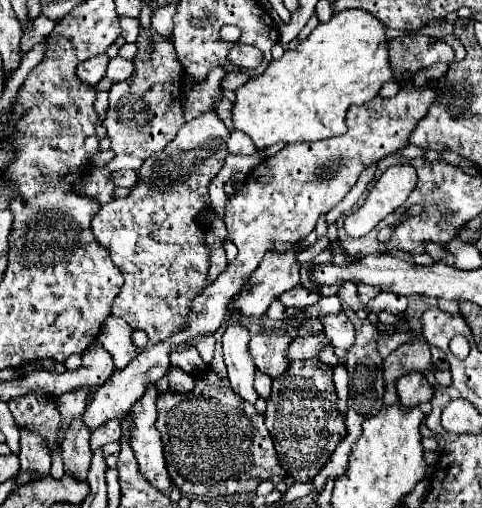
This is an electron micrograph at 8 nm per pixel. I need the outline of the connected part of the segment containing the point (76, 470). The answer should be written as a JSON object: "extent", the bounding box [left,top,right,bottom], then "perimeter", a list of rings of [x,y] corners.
{"extent":[62,416,92,480],"perimeter":[[[80,416],[66,426],[66,436],[62,442],[64,470],[68,476],[74,476],[78,480],[86,480],[90,468],[90,432],[92,430],[80,420]]]}

